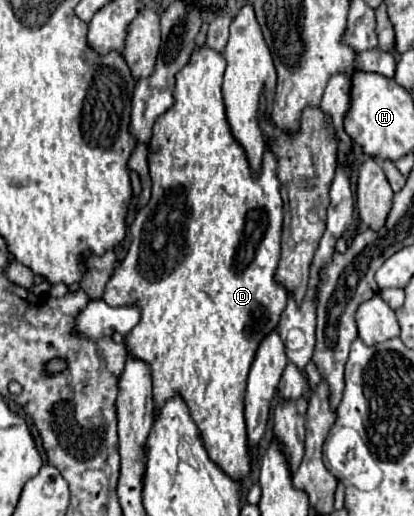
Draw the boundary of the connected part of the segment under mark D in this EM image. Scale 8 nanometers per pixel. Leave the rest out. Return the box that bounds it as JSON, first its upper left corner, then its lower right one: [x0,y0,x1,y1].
[103,46,287,482]

